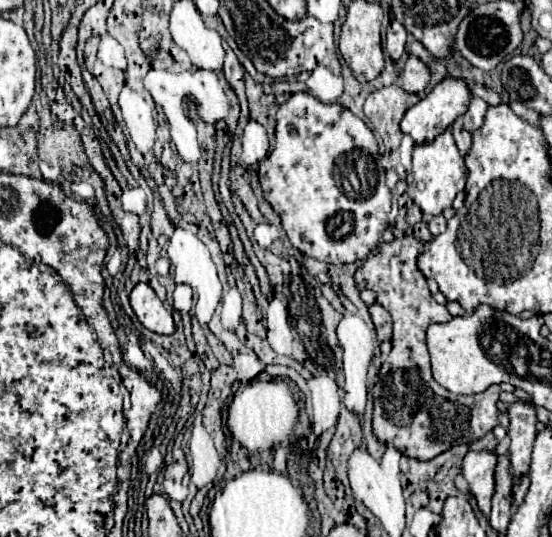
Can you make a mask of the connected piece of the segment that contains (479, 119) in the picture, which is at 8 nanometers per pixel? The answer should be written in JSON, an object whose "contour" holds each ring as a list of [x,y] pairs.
{"contour":[[[478,96],[478,100],[472,100],[468,110],[466,110],[466,114],[464,114],[464,118],[462,118],[464,120],[464,128],[470,130],[470,132],[478,130],[482,126],[482,122],[484,122],[486,110],[488,110],[486,100],[482,100],[480,96]]]}

